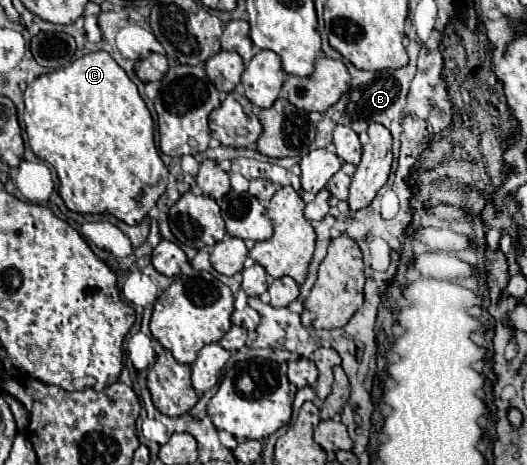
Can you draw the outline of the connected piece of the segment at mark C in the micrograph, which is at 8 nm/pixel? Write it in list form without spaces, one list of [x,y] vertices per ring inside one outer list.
[[[90,52],[62,70],[38,76],[24,92],[24,128],[32,152],[46,160],[60,178],[60,196],[68,210],[80,214],[112,214],[138,226],[166,190],[168,168],[154,144],[154,122],[136,84],[110,58],[108,52]]]

